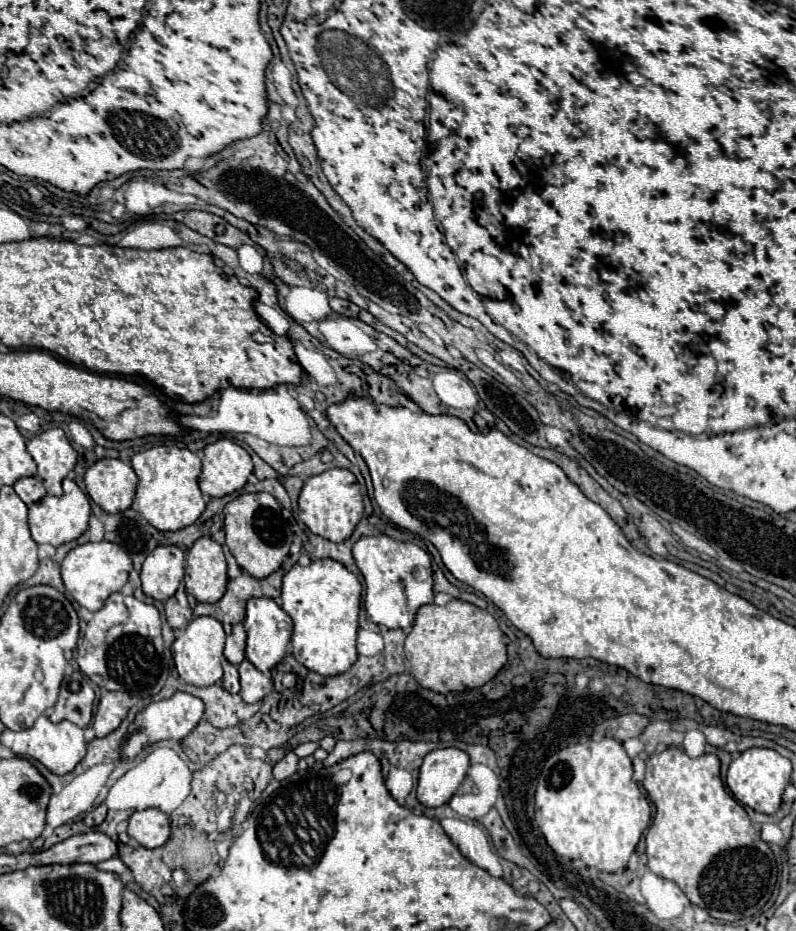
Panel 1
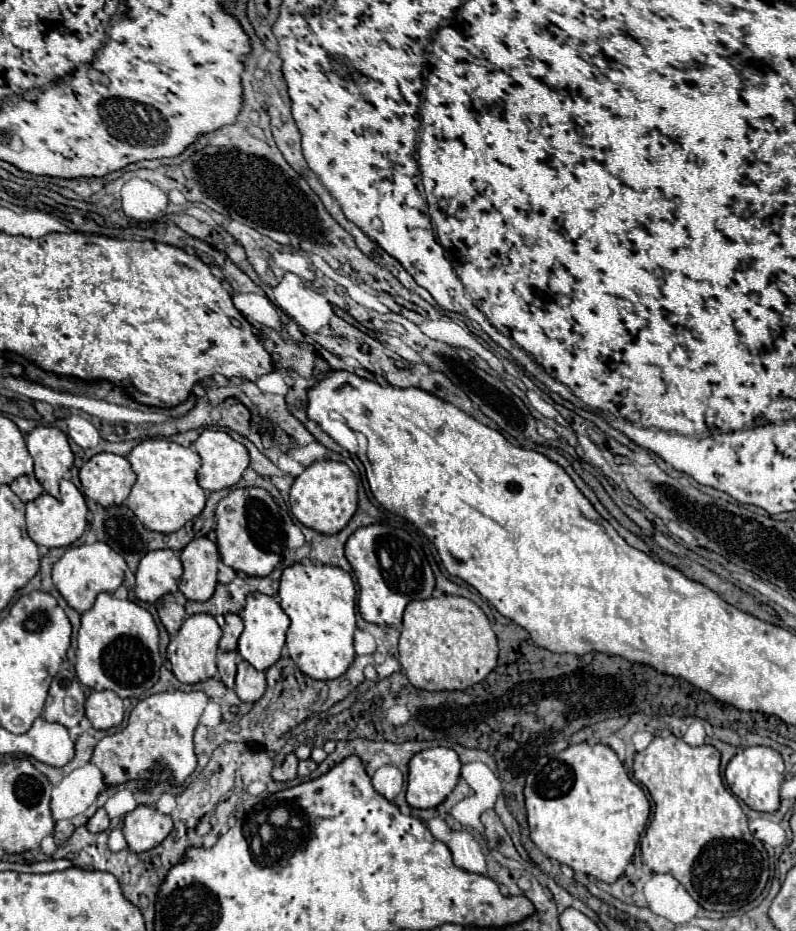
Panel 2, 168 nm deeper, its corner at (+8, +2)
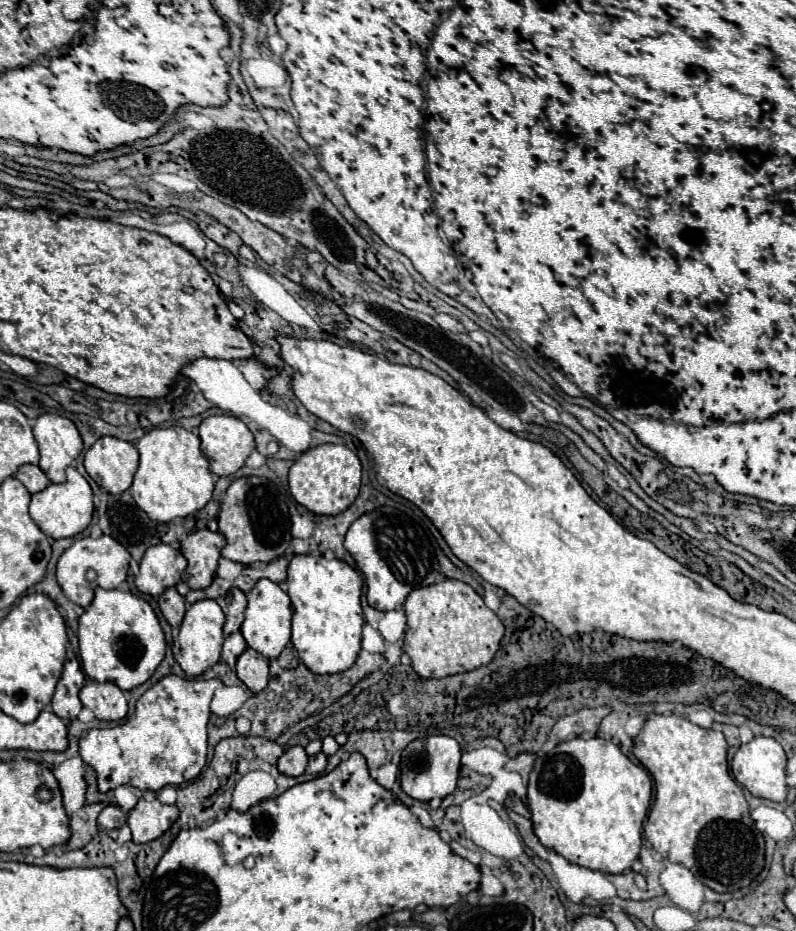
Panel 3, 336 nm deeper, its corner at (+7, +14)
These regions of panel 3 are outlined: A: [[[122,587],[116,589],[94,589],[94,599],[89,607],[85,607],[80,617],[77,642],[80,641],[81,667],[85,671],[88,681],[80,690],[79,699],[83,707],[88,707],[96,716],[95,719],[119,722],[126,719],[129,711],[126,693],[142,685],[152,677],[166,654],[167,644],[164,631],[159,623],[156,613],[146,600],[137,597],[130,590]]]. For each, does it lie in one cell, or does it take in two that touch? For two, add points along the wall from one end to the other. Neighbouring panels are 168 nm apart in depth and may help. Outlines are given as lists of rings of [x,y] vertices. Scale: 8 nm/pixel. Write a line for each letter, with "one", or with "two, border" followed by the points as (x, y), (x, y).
A: two, border (88, 679), (90, 678), (98, 682), (113, 682), (125, 693)

